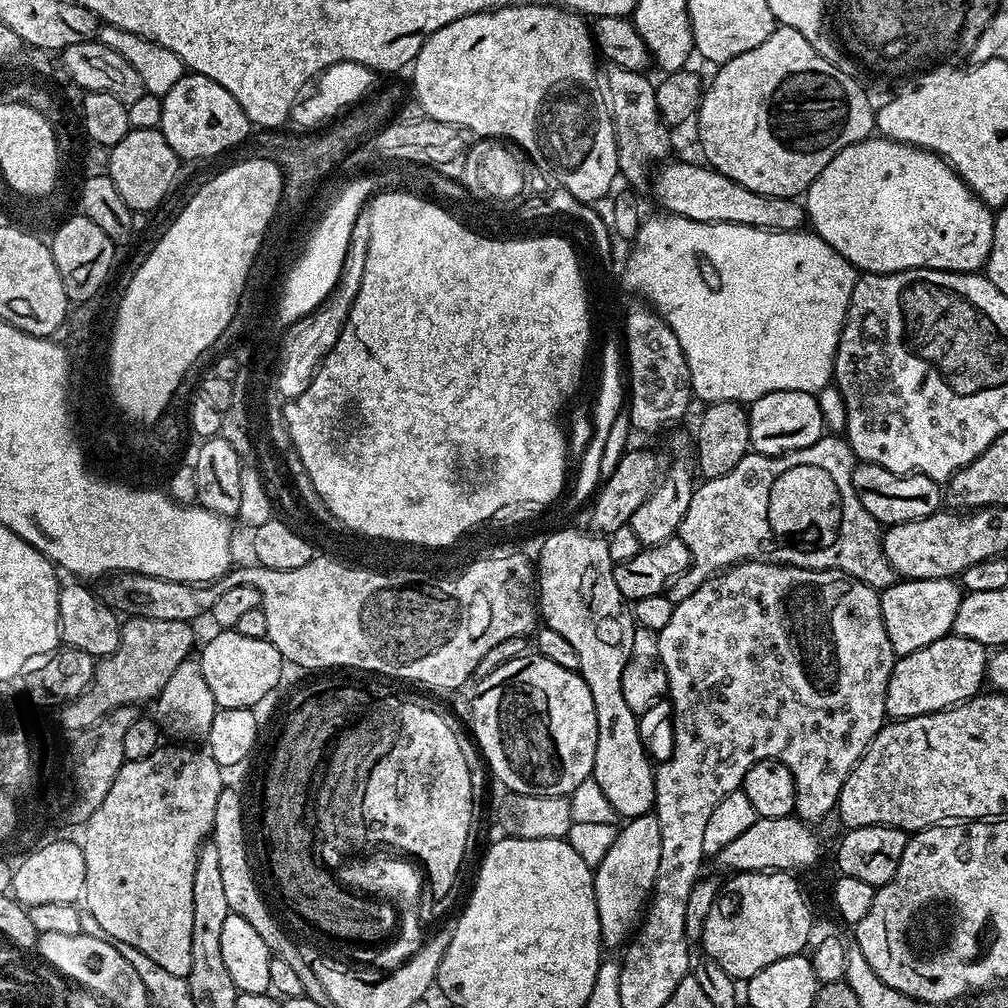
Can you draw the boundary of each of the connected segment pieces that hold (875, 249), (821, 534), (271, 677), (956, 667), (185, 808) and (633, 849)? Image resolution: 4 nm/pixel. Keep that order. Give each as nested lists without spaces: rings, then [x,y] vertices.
[[[879,134],[858,142],[854,146],[846,146],[846,150],[839,152],[830,162],[830,166],[826,166],[826,170],[822,170],[822,174],[818,174],[818,178],[808,187],[806,193],[806,216],[810,224],[812,220],[811,227],[816,235],[821,236],[830,247],[838,250],[838,254],[842,254],[842,258],[846,258],[864,274],[869,272],[901,272],[911,268],[933,268],[943,272],[976,274],[987,265],[990,246],[994,238],[993,209],[981,202],[968,189],[967,182],[942,157],[937,156],[935,152],[928,152],[924,148],[917,148],[914,144],[903,144]]]
[[[825,434],[809,448],[785,452],[782,456],[763,456],[760,452],[749,451],[728,474],[697,483],[678,533],[686,550],[690,550],[692,560],[688,569],[667,585],[666,595],[670,602],[676,605],[690,598],[702,582],[733,564],[739,564],[741,560],[769,560],[772,564],[814,570],[833,568],[835,572],[845,572],[847,576],[853,576],[877,590],[897,583],[896,572],[890,562],[886,562],[886,554],[880,545],[881,525],[856,496],[852,485],[853,467],[852,447],[847,439]]]
[[[220,630],[198,652],[202,676],[214,696],[217,708],[255,709],[280,684],[286,661],[267,638],[246,638],[235,630]]]
[[[955,634],[938,638],[930,642],[930,646],[899,657],[893,663],[886,686],[885,713],[892,720],[905,720],[961,704],[985,687],[989,659],[990,652],[985,645]]]
[[[172,744],[161,746],[154,750],[154,754],[146,754],[146,758],[137,760],[125,760],[123,766],[118,770],[114,778],[114,786],[102,798],[102,806],[94,810],[94,814],[88,819],[87,824],[83,825],[84,840],[82,847],[84,850],[84,861],[86,862],[86,878],[84,879],[84,890],[82,901],[88,907],[87,915],[92,917],[94,922],[107,934],[113,935],[114,938],[121,942],[128,942],[130,946],[137,949],[138,952],[146,954],[147,958],[153,963],[166,970],[169,974],[187,977],[190,974],[190,934],[194,934],[194,870],[198,862],[200,847],[209,839],[214,822],[214,810],[218,806],[218,794],[224,791],[226,781],[222,777],[222,769],[214,758],[208,755],[207,751],[196,748],[179,748],[178,745]]]
[[[655,814],[633,816],[628,824],[617,831],[613,845],[606,850],[605,857],[594,868],[592,881],[594,894],[598,906],[598,922],[600,923],[600,938],[605,949],[627,945],[630,937],[640,928],[645,918],[652,889],[655,886],[655,874],[658,871],[658,862],[662,851],[662,832],[659,830],[659,820]]]

